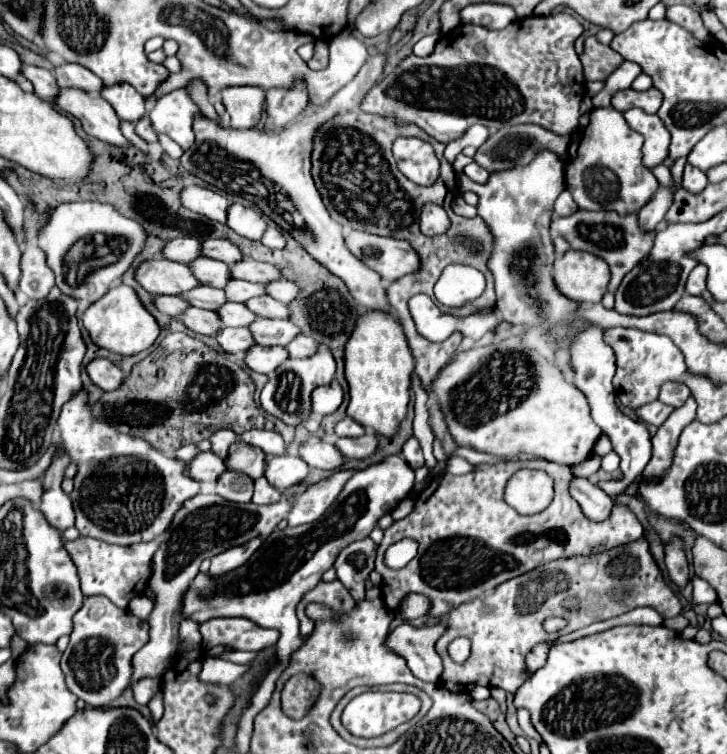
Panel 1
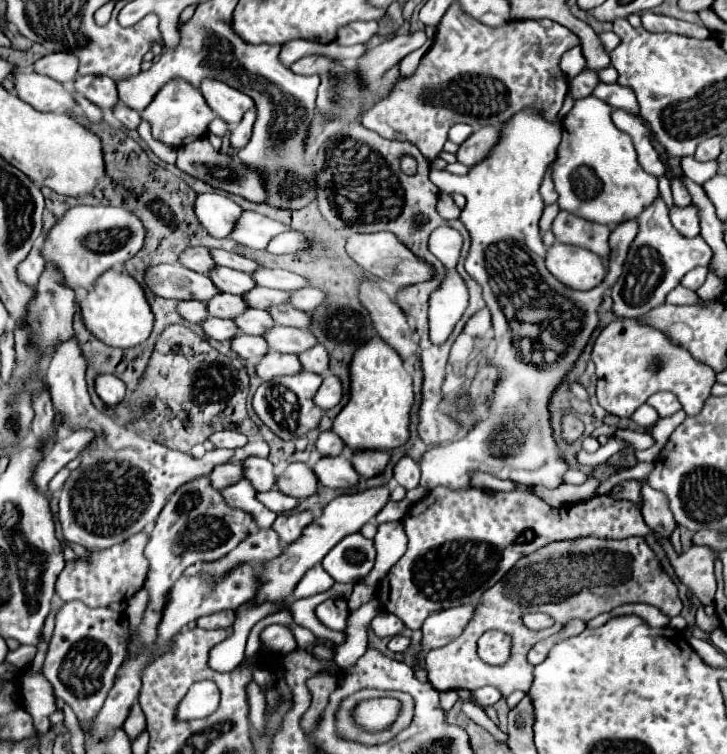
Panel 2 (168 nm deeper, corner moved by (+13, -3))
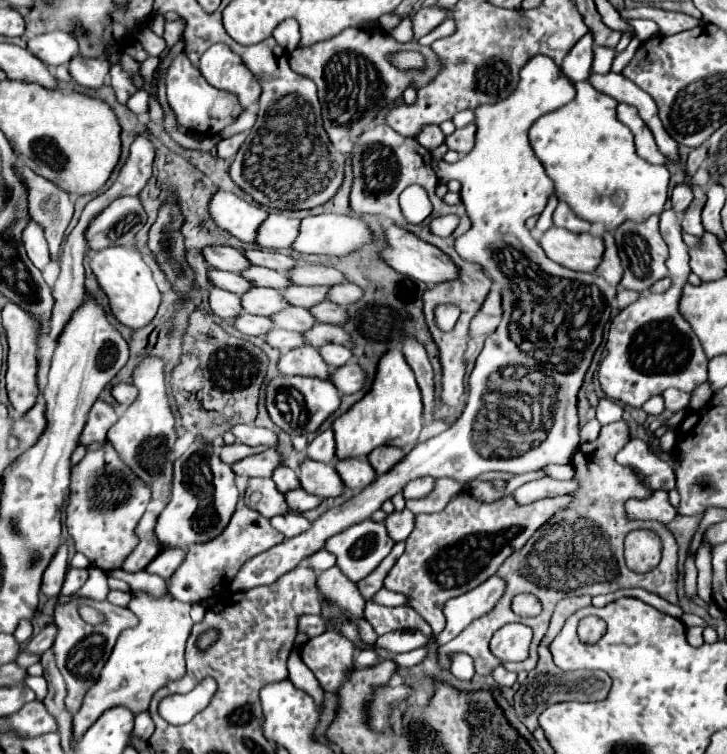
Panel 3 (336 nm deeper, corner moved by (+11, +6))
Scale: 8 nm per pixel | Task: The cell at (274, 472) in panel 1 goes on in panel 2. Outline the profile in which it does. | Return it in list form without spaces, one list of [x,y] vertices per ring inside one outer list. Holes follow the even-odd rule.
[[[289,463],[289,467],[277,475],[277,489],[297,499],[313,495],[317,487],[319,481],[307,463]]]

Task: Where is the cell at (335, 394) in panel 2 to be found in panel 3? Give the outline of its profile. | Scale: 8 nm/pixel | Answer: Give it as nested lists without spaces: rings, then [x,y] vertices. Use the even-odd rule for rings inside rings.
[[[351,360],[349,364],[333,370],[333,380],[331,382],[339,388],[339,392],[355,394],[365,384],[365,372],[363,372],[363,368],[355,360]]]

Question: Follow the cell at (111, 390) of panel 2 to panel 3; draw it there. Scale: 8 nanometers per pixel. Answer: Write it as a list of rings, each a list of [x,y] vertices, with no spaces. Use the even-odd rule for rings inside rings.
[[[115,384],[115,386],[111,388],[111,394],[113,394],[113,398],[115,398],[119,404],[129,406],[129,404],[133,404],[135,398],[137,398],[137,388],[133,388],[133,384]]]

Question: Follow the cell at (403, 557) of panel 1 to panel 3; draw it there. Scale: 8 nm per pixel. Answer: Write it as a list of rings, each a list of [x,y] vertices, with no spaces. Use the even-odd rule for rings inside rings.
[[[405,508],[403,512],[393,512],[393,514],[389,514],[387,520],[385,520],[385,526],[387,526],[389,536],[391,536],[395,542],[399,542],[399,540],[407,540],[407,536],[409,536],[411,530],[413,530],[413,522],[415,522],[415,514]]]

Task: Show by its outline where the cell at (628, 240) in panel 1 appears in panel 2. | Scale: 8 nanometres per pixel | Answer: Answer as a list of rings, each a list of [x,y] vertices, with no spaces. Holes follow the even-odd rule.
[[[559,211],[559,215],[553,221],[553,233],[559,243],[589,249],[597,253],[601,259],[609,259],[611,255],[609,247],[611,229],[607,225],[599,225],[583,217],[575,217],[573,213]]]

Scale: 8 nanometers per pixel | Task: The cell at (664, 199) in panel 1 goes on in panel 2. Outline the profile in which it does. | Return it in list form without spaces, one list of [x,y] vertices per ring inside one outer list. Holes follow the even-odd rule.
[[[523,109],[523,113],[517,113],[515,117],[511,117],[511,121],[503,125],[503,141],[499,141],[499,147],[495,145],[495,149],[491,151],[491,157],[471,167],[467,175],[459,177],[449,171],[431,171],[431,181],[439,187],[441,194],[461,193],[467,199],[467,205],[459,217],[459,221],[467,227],[471,235],[471,251],[465,259],[465,271],[483,287],[483,297],[493,317],[493,331],[495,331],[495,341],[497,341],[493,365],[501,369],[503,377],[495,387],[495,393],[491,399],[493,413],[489,415],[489,419],[481,421],[463,439],[433,447],[421,457],[421,463],[419,463],[421,485],[425,489],[433,489],[435,485],[447,485],[447,487],[461,489],[463,485],[469,485],[469,473],[473,469],[487,471],[499,479],[509,479],[509,481],[517,481],[525,485],[545,485],[549,489],[563,485],[563,475],[567,471],[567,465],[561,461],[559,447],[551,437],[547,401],[551,393],[555,391],[557,383],[563,379],[563,375],[573,367],[581,349],[585,347],[591,333],[595,331],[599,323],[597,309],[601,305],[603,293],[607,287],[611,287],[617,281],[623,261],[629,253],[631,241],[639,233],[639,221],[637,219],[623,221],[611,231],[609,273],[599,287],[591,291],[573,291],[561,285],[545,269],[543,257],[547,249],[539,235],[541,207],[545,207],[539,195],[539,187],[545,175],[545,169],[555,161],[559,143],[561,143],[561,125],[545,123],[539,117],[539,113],[535,113],[535,109]]]

